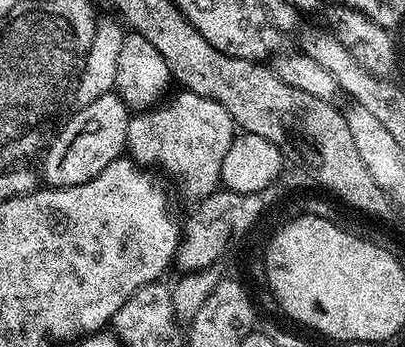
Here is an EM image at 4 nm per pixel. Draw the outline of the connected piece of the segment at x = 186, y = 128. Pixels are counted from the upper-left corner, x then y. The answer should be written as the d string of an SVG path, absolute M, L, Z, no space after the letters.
M176 92L180 93L167 98L168 105L157 104L155 107L133 112L129 116L126 127L126 153L141 167L165 169L180 184L180 189L186 196L203 199L217 192L222 159L226 159L226 151L230 151L230 143L233 137L237 136L238 129L226 107L222 107L222 103L214 103L214 99L206 99L197 93Z

